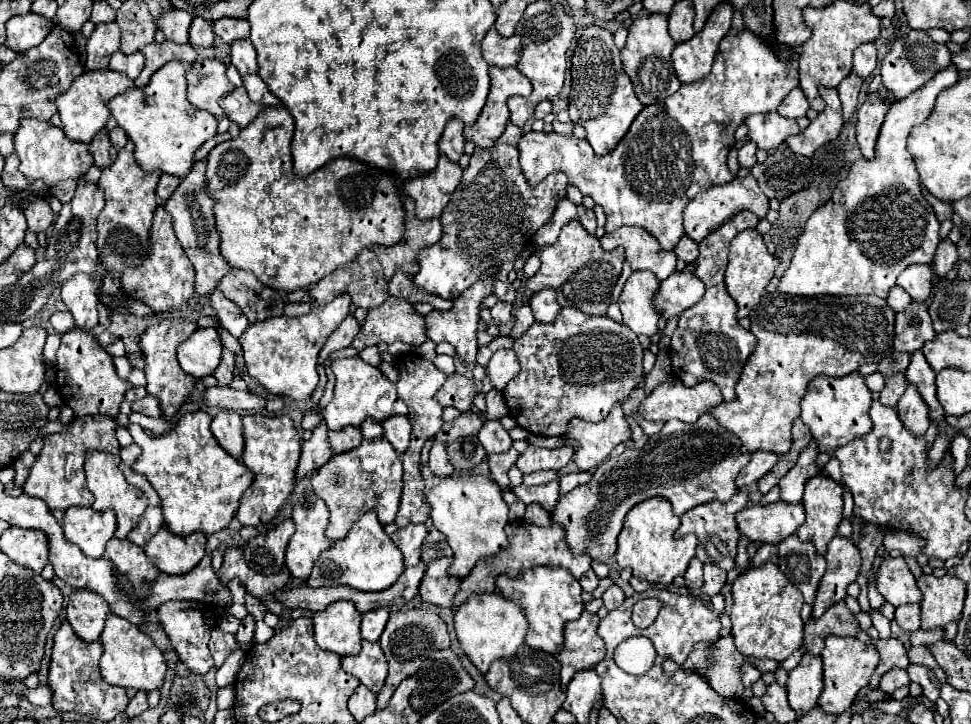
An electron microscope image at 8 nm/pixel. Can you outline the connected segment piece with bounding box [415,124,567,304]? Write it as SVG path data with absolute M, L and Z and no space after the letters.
M507 124L507 130L491 148L475 148L461 184L443 208L443 238L433 246L423 248L417 256L421 268L415 274L415 284L425 292L453 298L469 288L469 284L479 278L479 272L487 270L495 262L503 262L503 270L495 282L495 296L501 302L513 304L515 288L507 280L507 274L513 270L511 264L523 250L523 244L527 244L549 220L557 200L565 198L567 188L565 174L551 174L537 186L529 186L519 166L519 140L521 128Z

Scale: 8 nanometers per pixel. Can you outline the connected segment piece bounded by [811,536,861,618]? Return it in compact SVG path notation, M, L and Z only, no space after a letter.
M835 536L827 546L827 570L819 582L811 618L819 618L825 610L847 596L847 586L855 582L859 574L861 556L849 538Z

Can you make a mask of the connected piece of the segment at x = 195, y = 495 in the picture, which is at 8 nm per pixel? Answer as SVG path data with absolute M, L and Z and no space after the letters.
M197 410L183 414L169 432L155 438L149 438L137 424L125 426L133 440L143 448L133 470L147 476L153 484L161 498L165 526L177 536L193 532L215 534L227 528L239 508L241 494L253 480L253 472L219 446L209 424L211 416Z

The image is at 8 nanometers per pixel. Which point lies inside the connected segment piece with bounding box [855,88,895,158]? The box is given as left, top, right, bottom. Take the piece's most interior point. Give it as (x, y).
(870, 116)

